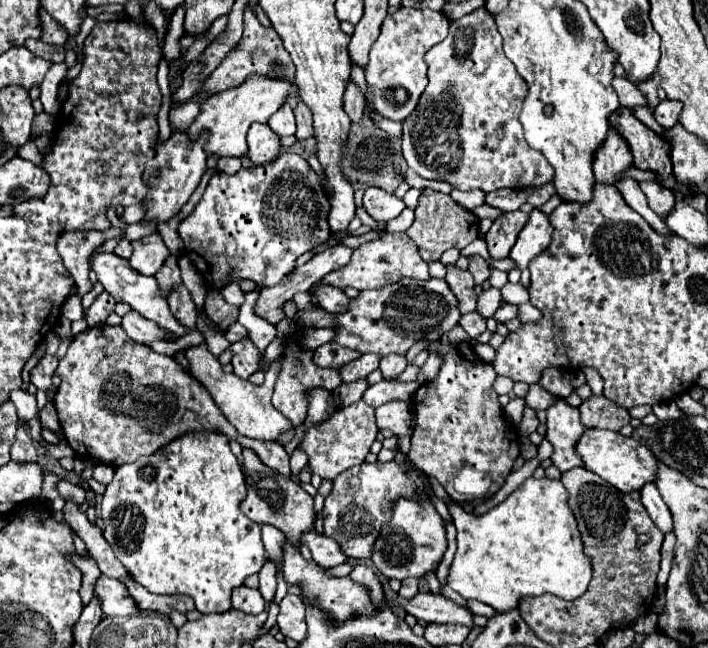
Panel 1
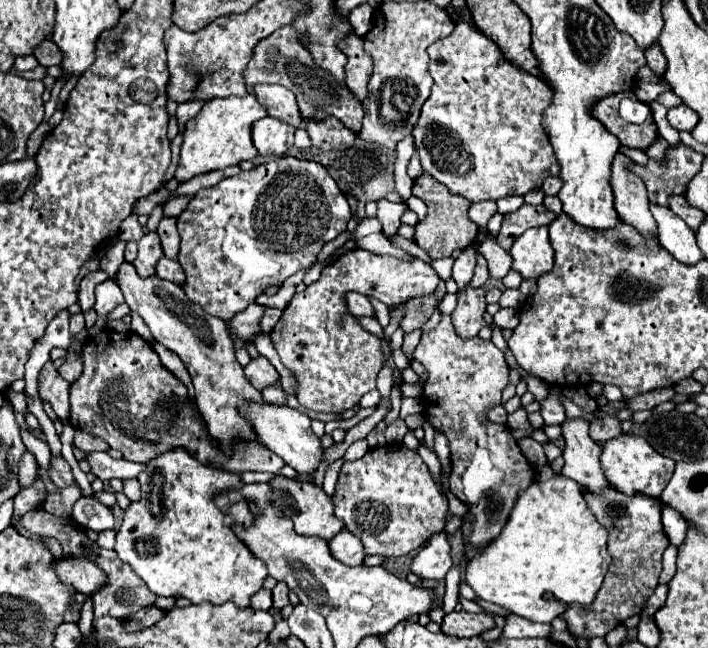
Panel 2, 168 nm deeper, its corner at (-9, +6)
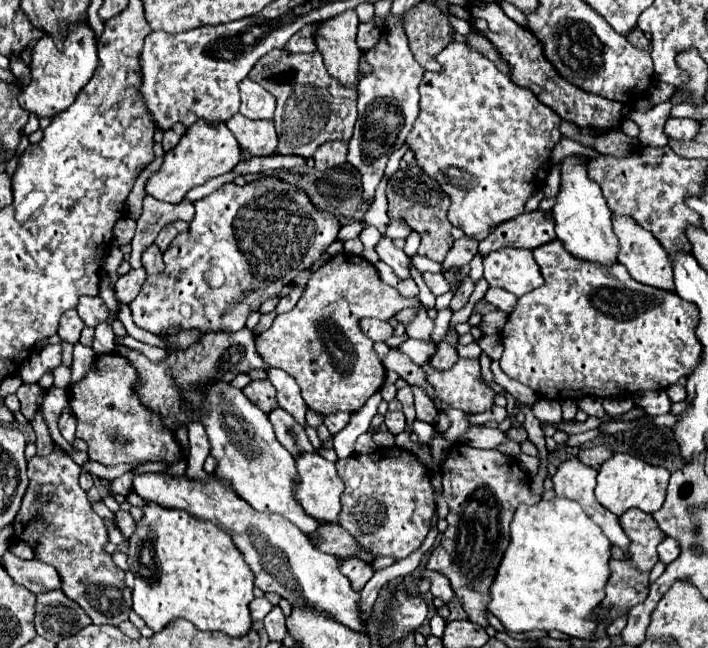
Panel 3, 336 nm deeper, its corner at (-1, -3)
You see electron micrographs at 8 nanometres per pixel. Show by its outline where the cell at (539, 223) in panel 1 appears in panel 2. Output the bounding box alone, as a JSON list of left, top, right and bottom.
[511,229,553,277]

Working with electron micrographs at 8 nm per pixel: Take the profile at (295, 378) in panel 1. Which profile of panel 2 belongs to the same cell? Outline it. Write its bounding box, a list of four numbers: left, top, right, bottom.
[271,247,439,413]

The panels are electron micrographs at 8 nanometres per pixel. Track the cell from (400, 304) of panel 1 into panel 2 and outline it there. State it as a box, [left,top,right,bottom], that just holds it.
[395,291,439,333]

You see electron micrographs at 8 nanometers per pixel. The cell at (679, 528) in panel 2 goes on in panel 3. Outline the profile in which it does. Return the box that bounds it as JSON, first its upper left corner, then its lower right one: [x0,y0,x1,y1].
[659,536,679,564]

